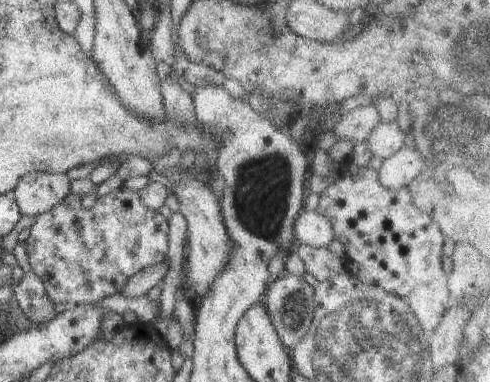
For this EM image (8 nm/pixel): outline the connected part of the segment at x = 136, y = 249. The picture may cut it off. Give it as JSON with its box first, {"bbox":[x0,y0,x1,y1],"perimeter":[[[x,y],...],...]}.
{"bbox":[26,187,168,307],"perimeter":[[[120,187],[98,197],[90,209],[81,206],[81,197],[73,191],[63,202],[37,217],[36,222],[30,227],[26,249],[31,271],[42,280],[49,300],[55,306],[67,304],[72,307],[85,303],[97,304],[105,297],[117,295],[136,272],[167,262],[168,238],[168,219],[157,210],[145,208],[139,198],[139,191]]]}

